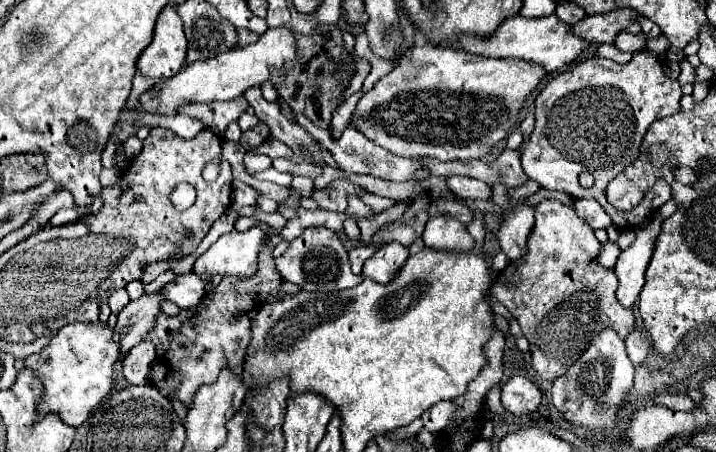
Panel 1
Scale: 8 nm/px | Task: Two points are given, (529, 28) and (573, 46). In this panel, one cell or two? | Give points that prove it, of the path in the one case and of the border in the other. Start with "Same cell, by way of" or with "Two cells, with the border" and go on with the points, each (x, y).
Same cell, by way of (542, 54)

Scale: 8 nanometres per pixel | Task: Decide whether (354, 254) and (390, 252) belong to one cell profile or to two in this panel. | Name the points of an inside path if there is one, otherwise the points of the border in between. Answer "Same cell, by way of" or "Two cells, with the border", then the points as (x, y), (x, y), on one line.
Two cells, with the border (362, 275), (362, 268), (365, 264), (365, 261), (367, 261), (369, 257), (372, 257), (380, 249), (380, 246)

